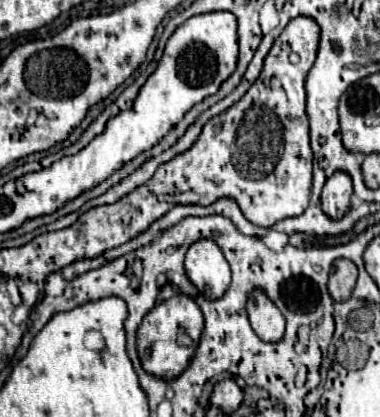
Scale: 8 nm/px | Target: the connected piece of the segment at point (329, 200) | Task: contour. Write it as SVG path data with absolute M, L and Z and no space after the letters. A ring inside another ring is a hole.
M337 171L333 173L321 193L323 213L331 219L341 219L349 211L349 201L353 195L353 185L347 173Z

